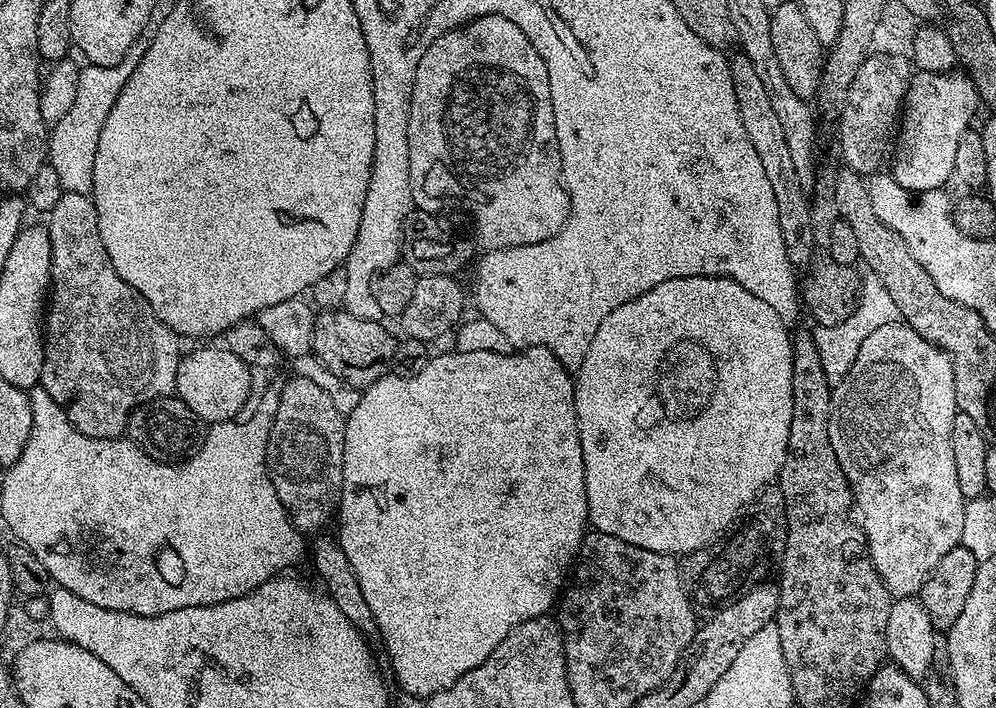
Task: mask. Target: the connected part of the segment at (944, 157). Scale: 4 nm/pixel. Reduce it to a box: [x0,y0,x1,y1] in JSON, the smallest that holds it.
[890,67,974,189]

